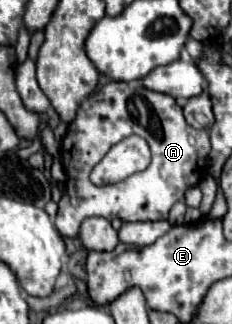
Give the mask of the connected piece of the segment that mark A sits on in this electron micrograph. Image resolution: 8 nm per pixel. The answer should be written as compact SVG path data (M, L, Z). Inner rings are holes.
M109 82L81 104L77 118L69 124L69 130L67 130L65 138L61 140L61 160L63 160L67 180L65 180L65 194L59 202L59 210L55 216L55 226L61 232L61 236L77 238L81 222L91 216L103 216L107 220L121 218L125 222L167 220L171 206L179 200L183 200L185 190L199 184L199 180L203 178L203 166L207 166L209 152L211 152L209 132L189 126L183 118L183 108L175 102L175 98L171 98L169 94L149 90L141 82L121 82L121 84ZM131 134L137 134L147 140L147 144L151 148L151 156L153 156L151 164L143 172L137 172L119 184L95 186L89 180L93 166L101 162L101 158L109 152L111 146L115 146L117 142L121 142L123 138L127 138Z

